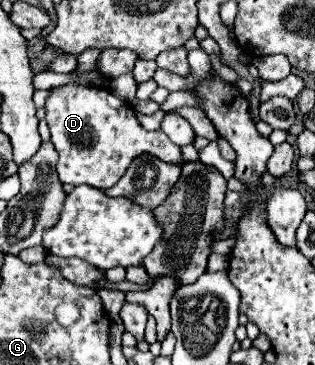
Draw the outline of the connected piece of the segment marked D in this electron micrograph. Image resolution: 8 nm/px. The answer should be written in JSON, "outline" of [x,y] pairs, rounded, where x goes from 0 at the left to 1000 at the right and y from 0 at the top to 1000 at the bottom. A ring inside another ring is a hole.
{"outline":[[[213,227],[194,238],[156,244],[162,260],[149,266],[143,304],[149,304],[149,342],[162,359],[162,386],[175,408],[187,414],[187,441],[181,441],[181,474],[194,501],[225,501],[225,507],[295,507],[308,518],[346,518],[365,507],[397,463],[410,458],[416,436],[429,436],[448,419],[479,419],[517,441],[549,441],[549,447],[581,447],[575,414],[556,392],[537,386],[537,375],[517,359],[460,359],[435,321],[429,304],[410,282],[371,271],[352,244],[340,238],[270,238],[257,227]]]}

